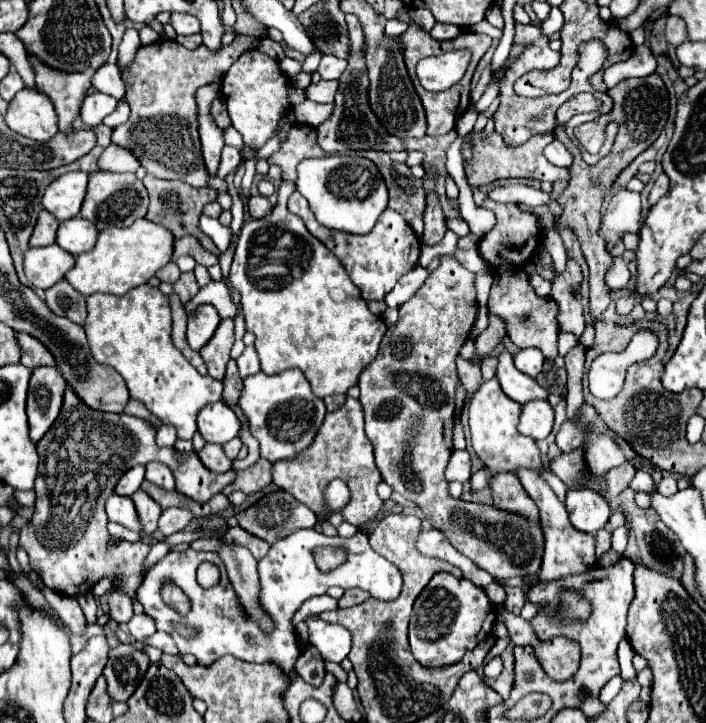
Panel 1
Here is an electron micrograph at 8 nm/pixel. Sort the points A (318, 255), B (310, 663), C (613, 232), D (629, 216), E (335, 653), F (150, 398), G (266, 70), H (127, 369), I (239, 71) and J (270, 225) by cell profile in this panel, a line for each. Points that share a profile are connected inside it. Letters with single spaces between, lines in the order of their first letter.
A J
B
C D
E
F H
G I

